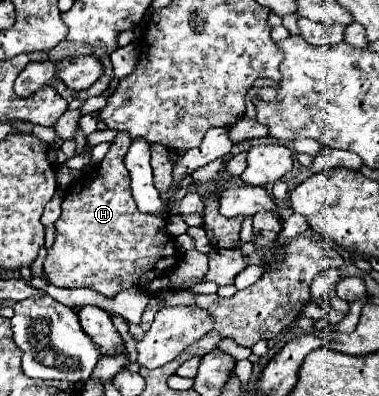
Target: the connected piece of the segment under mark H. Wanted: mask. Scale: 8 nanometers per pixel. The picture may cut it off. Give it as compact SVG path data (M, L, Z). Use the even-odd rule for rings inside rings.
M117 134L107 156L99 166L85 172L69 190L61 202L61 216L55 224L55 242L43 262L45 276L59 288L91 288L105 298L115 298L127 288L147 288L151 280L167 276L179 264L179 250L175 238L167 232L167 214L145 214L137 208L131 196L131 179L125 166L125 154L129 150L129 134Z

